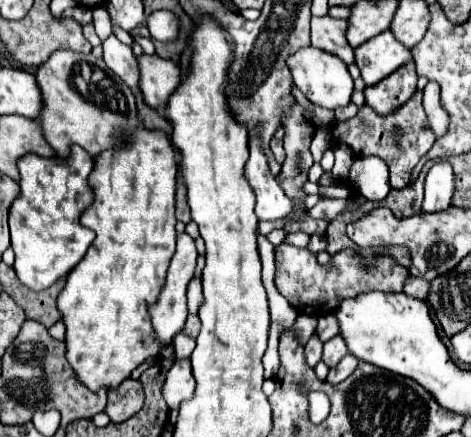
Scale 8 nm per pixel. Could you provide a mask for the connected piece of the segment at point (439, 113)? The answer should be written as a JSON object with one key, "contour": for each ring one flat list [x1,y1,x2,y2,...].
{"contour":[[429,81,423,91,423,107,427,113,429,127,435,133,435,137,439,139,447,131,449,115,447,115,447,111,443,111,443,105,439,99,439,85,435,81]]}

